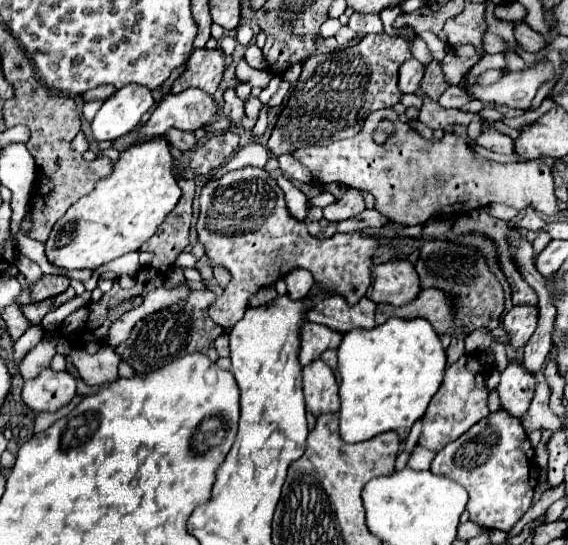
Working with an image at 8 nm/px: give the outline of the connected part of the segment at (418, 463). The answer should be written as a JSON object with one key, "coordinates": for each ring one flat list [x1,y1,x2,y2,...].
{"coordinates":[[416,444,410,458,408,458,408,468,412,468,412,470,430,470,430,464,432,464,434,456,436,456,434,450,428,450,428,448]]}

